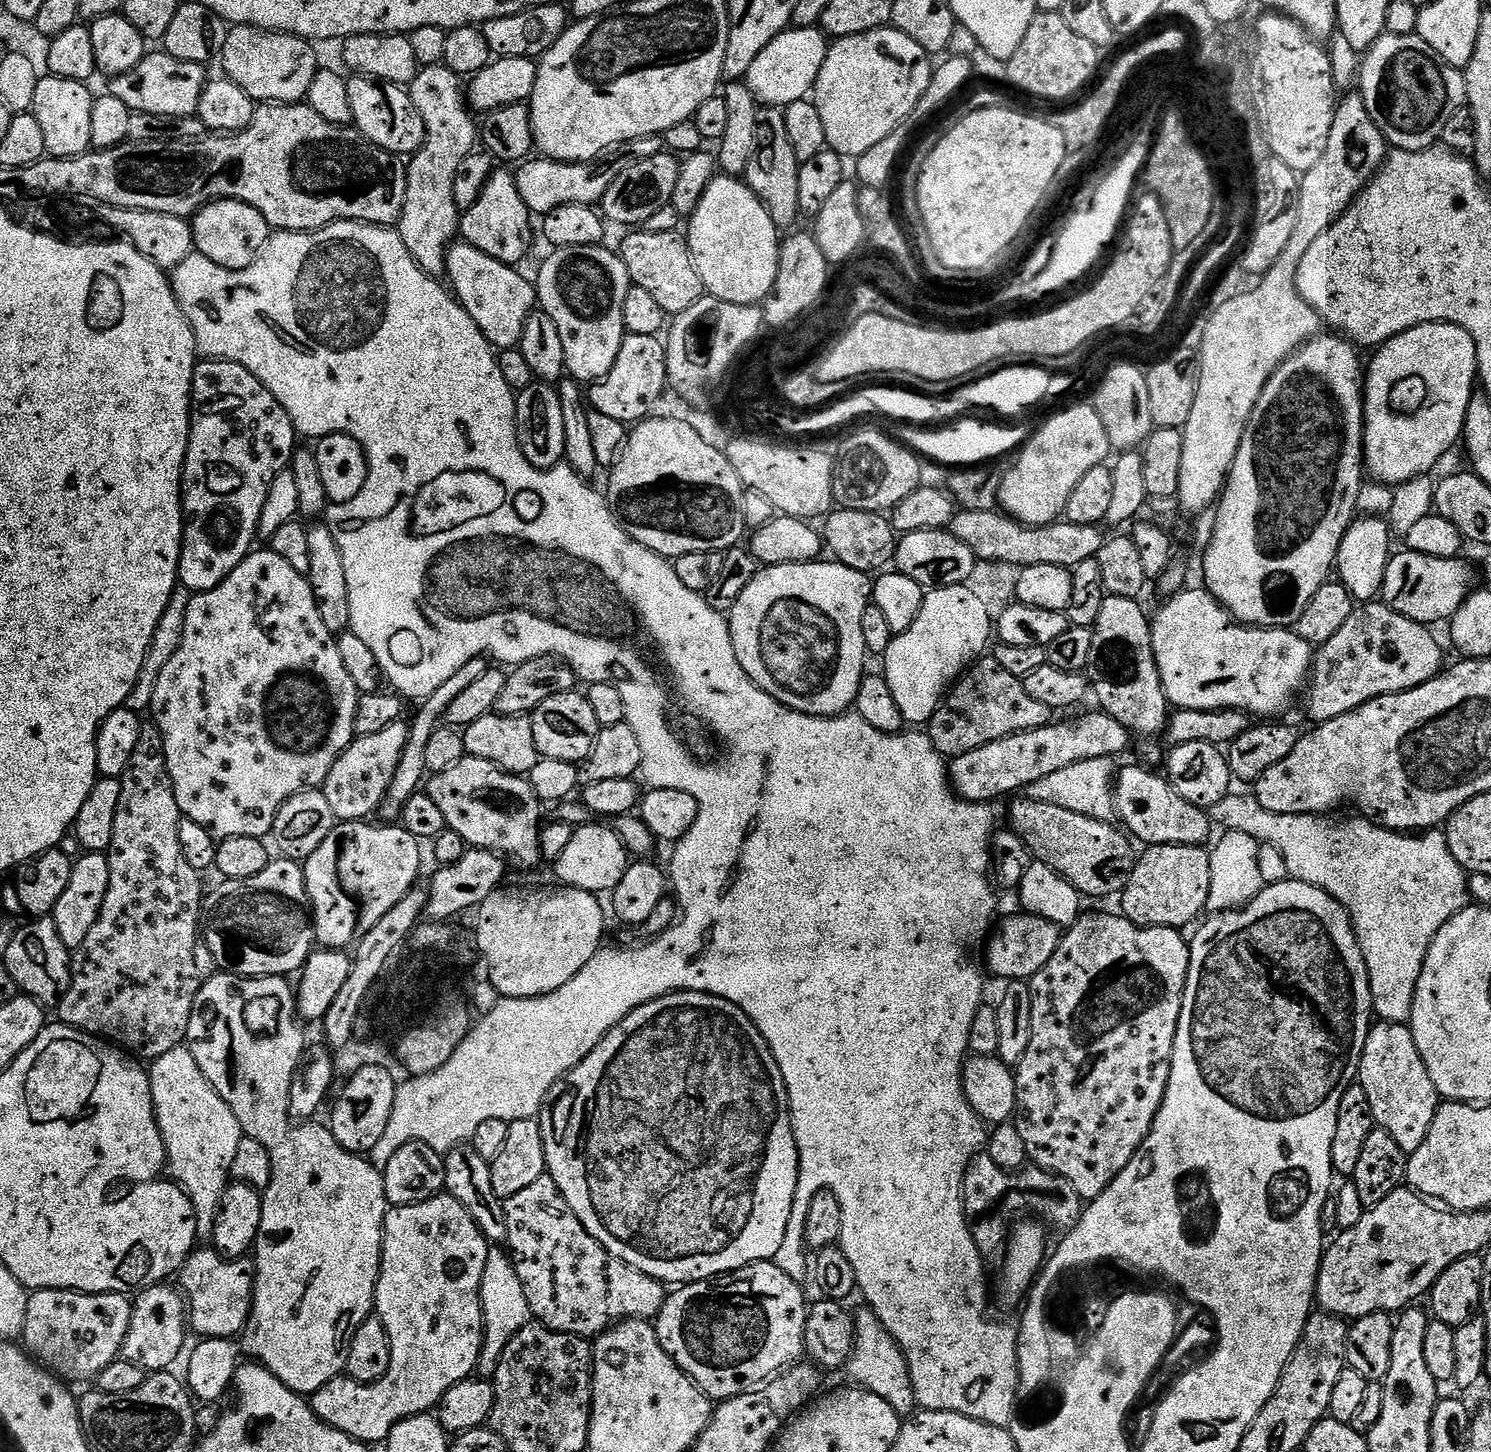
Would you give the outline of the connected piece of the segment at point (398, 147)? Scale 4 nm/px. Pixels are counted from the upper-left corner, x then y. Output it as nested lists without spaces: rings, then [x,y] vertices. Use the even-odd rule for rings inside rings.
[[[353,75],[348,80],[348,89],[352,124],[356,131],[364,135],[365,140],[374,142],[374,146],[401,158],[412,157],[422,147],[426,138],[426,126],[407,87],[375,80],[369,76]]]

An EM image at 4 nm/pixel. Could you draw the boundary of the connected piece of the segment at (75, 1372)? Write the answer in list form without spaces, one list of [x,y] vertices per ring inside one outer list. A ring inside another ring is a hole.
[[[42,1290],[41,1292],[33,1291],[28,1298],[28,1305],[26,1306],[26,1322],[24,1323],[24,1331],[22,1333],[22,1344],[25,1349],[43,1367],[47,1368],[49,1372],[55,1374],[61,1381],[73,1382],[72,1380],[88,1380],[88,1382],[95,1381],[98,1374],[102,1374],[102,1370],[106,1370],[106,1366],[110,1366],[110,1362],[121,1359],[124,1343],[126,1342],[126,1334],[130,1330],[130,1314],[132,1313],[132,1300],[127,1295],[119,1292],[67,1292],[66,1290]]]

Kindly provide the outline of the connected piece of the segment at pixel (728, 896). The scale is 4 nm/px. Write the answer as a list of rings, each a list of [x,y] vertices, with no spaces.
[[[338,220],[335,224],[328,224],[325,228],[319,228],[313,232],[281,232],[276,230],[269,235],[266,246],[258,254],[255,262],[242,270],[220,268],[214,262],[210,262],[210,258],[206,258],[201,252],[193,251],[192,256],[186,258],[186,262],[182,262],[177,268],[171,269],[170,279],[172,282],[172,292],[176,295],[178,306],[182,306],[182,310],[194,330],[196,351],[201,357],[209,360],[229,360],[238,366],[246,366],[246,370],[250,370],[250,374],[254,374],[254,378],[258,378],[258,382],[262,382],[262,386],[266,386],[266,390],[270,390],[270,394],[274,394],[274,398],[278,398],[278,402],[286,410],[286,414],[290,414],[292,424],[296,427],[296,431],[301,437],[312,436],[311,438],[319,438],[327,436],[329,432],[341,432],[350,438],[354,438],[364,447],[364,457],[368,463],[366,486],[362,486],[362,490],[358,490],[358,494],[354,494],[354,498],[350,498],[350,502],[332,504],[326,512],[326,523],[334,534],[334,542],[338,542],[338,550],[342,550],[342,566],[346,566],[346,586],[350,590],[349,629],[354,634],[358,634],[358,638],[362,638],[362,642],[366,642],[366,646],[370,646],[370,651],[373,652],[374,658],[378,658],[378,666],[384,671],[385,681],[389,685],[393,684],[391,687],[401,697],[407,698],[409,701],[412,699],[416,700],[415,702],[422,702],[427,696],[434,694],[434,690],[438,690],[438,686],[443,686],[453,674],[458,674],[458,670],[462,670],[462,666],[466,666],[466,662],[488,654],[484,652],[490,651],[495,644],[504,644],[504,660],[508,663],[508,666],[515,666],[539,656],[559,656],[560,659],[565,660],[569,664],[572,671],[576,673],[581,681],[613,684],[617,688],[618,694],[622,694],[622,702],[626,706],[624,719],[634,730],[634,734],[637,736],[638,743],[640,743],[642,749],[642,762],[640,763],[639,775],[641,777],[644,776],[645,781],[643,780],[643,783],[648,788],[686,790],[686,794],[690,794],[690,798],[694,798],[698,802],[698,818],[694,818],[694,826],[690,826],[690,830],[686,830],[686,834],[682,839],[675,841],[673,848],[676,849],[672,852],[672,865],[667,865],[666,868],[667,875],[670,877],[671,891],[673,893],[676,891],[674,899],[678,905],[678,919],[661,936],[649,939],[647,941],[649,944],[644,944],[641,948],[628,948],[623,952],[620,948],[601,947],[600,951],[594,954],[594,958],[590,958],[590,962],[586,962],[586,966],[582,966],[582,970],[578,970],[578,974],[574,974],[574,978],[570,978],[570,982],[566,982],[566,986],[558,986],[558,990],[554,990],[550,994],[534,996],[530,1000],[509,1000],[502,998],[498,1002],[498,1006],[494,1006],[494,1010],[490,1010],[490,1014],[480,1016],[477,1019],[477,1024],[475,1021],[469,1027],[467,1038],[460,1043],[458,1050],[454,1050],[454,1054],[450,1054],[450,1062],[446,1062],[446,1066],[442,1066],[436,1072],[431,1072],[425,1076],[414,1076],[405,1079],[405,1084],[403,1081],[397,1087],[396,1097],[394,1098],[394,1110],[390,1114],[390,1123],[386,1126],[386,1134],[382,1134],[382,1139],[378,1141],[378,1146],[374,1146],[374,1150],[370,1153],[372,1165],[375,1168],[383,1170],[386,1162],[390,1162],[390,1158],[394,1158],[394,1154],[398,1154],[398,1150],[403,1144],[409,1144],[415,1140],[422,1142],[426,1146],[430,1146],[430,1150],[447,1154],[450,1150],[454,1150],[457,1144],[472,1141],[474,1134],[478,1130],[478,1126],[482,1126],[482,1122],[490,1122],[491,1120],[507,1120],[511,1122],[513,1120],[530,1120],[539,1117],[547,1101],[549,1090],[559,1080],[565,1079],[568,1073],[574,1071],[591,1054],[594,1046],[598,1046],[598,1042],[602,1042],[602,1038],[606,1038],[606,1034],[610,1034],[610,1030],[614,1030],[614,1026],[618,1026],[618,1022],[622,1022],[630,1013],[638,1010],[638,1006],[646,1006],[646,1002],[654,1002],[658,998],[668,996],[672,992],[705,992],[711,996],[728,1000],[734,1006],[738,1006],[742,1010],[742,1014],[746,1014],[750,1018],[750,1022],[754,1022],[754,1026],[760,1031],[762,1038],[770,1046],[770,1050],[774,1054],[774,1062],[778,1062],[778,1070],[782,1070],[782,1082],[788,1091],[788,1109],[790,1110],[790,1118],[792,1119],[792,1129],[794,1130],[796,1145],[800,1151],[798,1154],[798,1162],[800,1163],[798,1166],[798,1190],[794,1194],[794,1206],[790,1210],[790,1222],[786,1226],[786,1238],[782,1238],[782,1246],[778,1246],[778,1254],[774,1261],[778,1266],[778,1270],[782,1270],[782,1274],[790,1274],[790,1278],[794,1278],[795,1280],[803,1281],[805,1279],[804,1252],[806,1253],[806,1245],[804,1242],[804,1230],[806,1228],[806,1213],[810,1210],[810,1202],[814,1198],[814,1194],[823,1191],[832,1192],[834,1198],[838,1198],[838,1206],[842,1206],[842,1234],[840,1235],[838,1247],[841,1252],[846,1254],[846,1262],[850,1262],[850,1266],[854,1270],[854,1278],[856,1279],[859,1295],[864,1295],[864,1300],[868,1303],[865,1305],[875,1314],[878,1322],[882,1322],[882,1326],[891,1334],[894,1342],[898,1342],[898,1346],[910,1366],[910,1382],[914,1386],[914,1398],[917,1405],[925,1412],[953,1412],[954,1414],[962,1414],[966,1418],[974,1418],[978,1422],[993,1424],[999,1428],[1011,1425],[1012,1416],[1016,1412],[1016,1395],[1018,1394],[1018,1386],[1020,1385],[1018,1350],[1016,1349],[1018,1332],[1013,1325],[1011,1328],[1010,1325],[1003,1324],[1000,1320],[995,1320],[988,1313],[990,1280],[988,1284],[987,1278],[984,1277],[986,1261],[981,1256],[978,1246],[970,1234],[968,1223],[966,1222],[966,1214],[964,1213],[964,1175],[966,1174],[966,1166],[970,1166],[970,1162],[985,1151],[990,1135],[989,1129],[984,1121],[980,1119],[979,1114],[966,1102],[964,1087],[962,1086],[962,1074],[964,1073],[964,1061],[969,1055],[970,1026],[974,1022],[974,1014],[978,1014],[981,1004],[985,1003],[986,1000],[986,996],[984,996],[985,973],[982,971],[982,968],[982,973],[980,973],[980,968],[976,965],[975,958],[972,957],[972,948],[978,947],[979,944],[981,947],[987,941],[990,933],[993,931],[994,921],[997,919],[997,889],[994,887],[994,857],[992,855],[992,833],[997,831],[998,828],[998,824],[996,824],[996,812],[992,809],[995,807],[991,803],[975,804],[969,800],[961,800],[952,791],[952,785],[948,779],[948,765],[945,757],[941,756],[940,751],[933,746],[932,739],[923,731],[901,730],[893,734],[883,732],[882,730],[874,730],[874,726],[870,726],[870,722],[866,722],[862,717],[855,714],[845,714],[842,716],[811,716],[810,714],[802,714],[801,712],[795,712],[793,708],[787,708],[782,702],[778,702],[770,694],[766,694],[766,690],[759,688],[750,678],[750,674],[746,674],[746,670],[742,670],[742,662],[738,662],[738,654],[734,654],[734,642],[732,641],[732,629],[729,617],[725,613],[711,608],[708,605],[707,599],[701,593],[687,588],[678,579],[678,574],[671,559],[661,558],[659,554],[652,552],[646,546],[634,542],[634,538],[630,538],[630,534],[626,534],[624,527],[616,521],[616,515],[608,507],[608,502],[603,491],[595,492],[590,486],[592,484],[587,479],[578,475],[565,462],[556,464],[553,468],[535,468],[526,458],[526,454],[522,454],[522,446],[518,442],[518,434],[516,433],[516,393],[513,392],[512,387],[506,382],[506,378],[502,378],[502,370],[500,369],[497,353],[482,334],[482,330],[478,330],[474,318],[470,318],[470,314],[466,314],[466,310],[460,304],[460,301],[456,299],[455,295],[437,277],[426,275],[416,265],[414,258],[410,258],[410,254],[402,242],[399,231],[379,224],[362,224],[359,220]]]

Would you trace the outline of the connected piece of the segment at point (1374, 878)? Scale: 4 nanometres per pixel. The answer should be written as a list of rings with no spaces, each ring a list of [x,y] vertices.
[[[1230,794],[1213,808],[1207,809],[1213,825],[1220,827],[1221,824],[1232,832],[1226,833],[1216,845],[1211,845],[1210,895],[1206,910],[1215,914],[1245,908],[1266,886],[1261,867],[1258,866],[1259,848],[1261,844],[1274,846],[1285,859],[1291,879],[1321,888],[1333,896],[1351,916],[1362,958],[1366,958],[1373,1013],[1386,1024],[1408,1024],[1412,1018],[1414,994],[1422,966],[1426,962],[1428,947],[1434,942],[1438,930],[1442,930],[1450,918],[1470,904],[1469,873],[1465,872],[1458,858],[1450,854],[1450,846],[1443,831],[1428,830],[1423,834],[1393,832],[1391,828],[1381,828],[1367,818],[1331,824],[1329,817],[1324,814],[1274,814],[1274,810],[1266,810],[1266,806],[1262,806],[1255,795],[1236,795]]]

